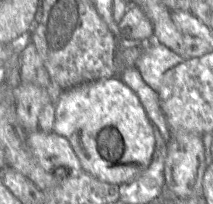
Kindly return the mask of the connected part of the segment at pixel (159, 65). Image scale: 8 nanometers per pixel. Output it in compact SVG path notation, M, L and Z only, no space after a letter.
M155 36L143 40L142 52L135 66L144 81L159 92L164 73L184 61L184 58L160 43Z

